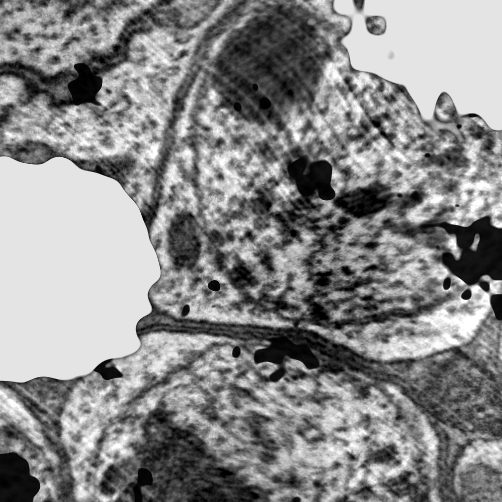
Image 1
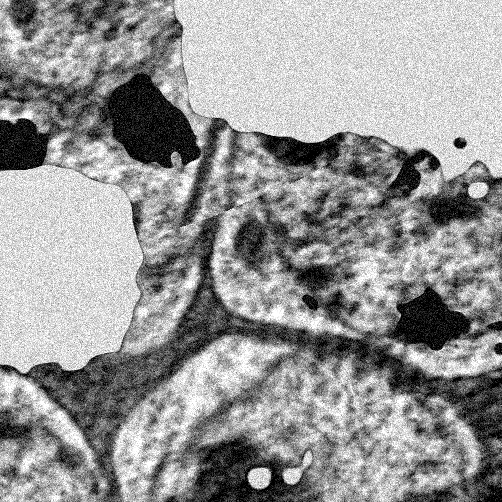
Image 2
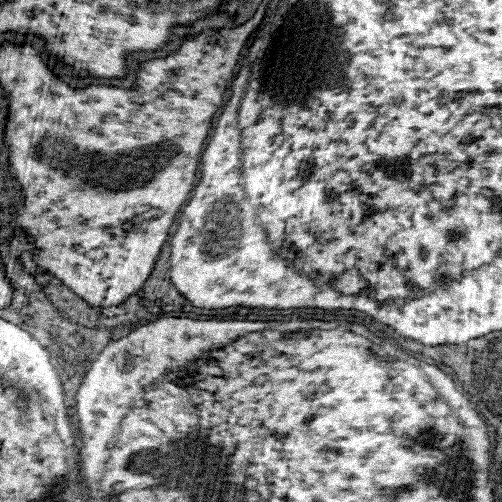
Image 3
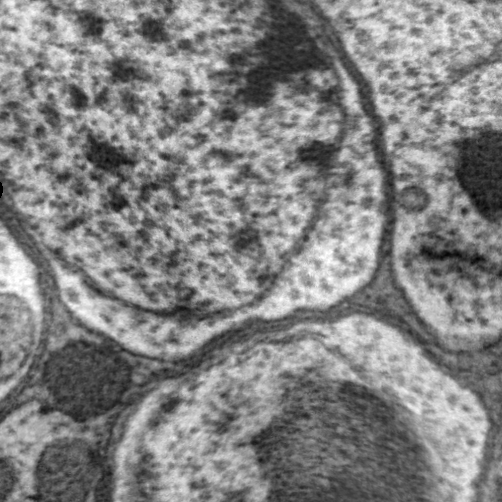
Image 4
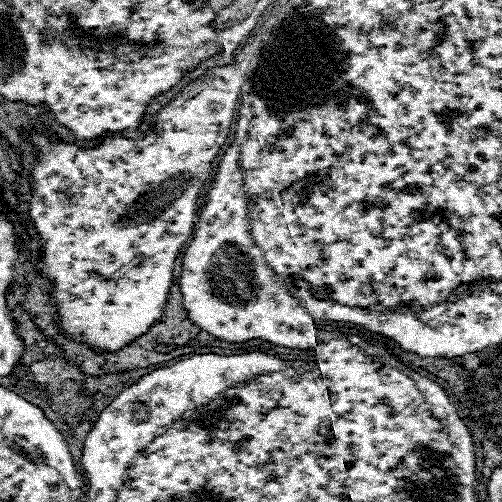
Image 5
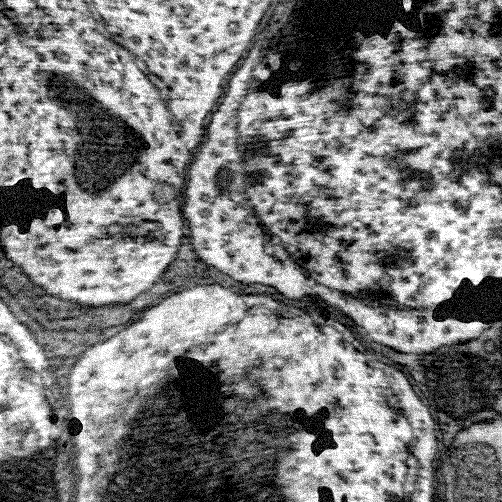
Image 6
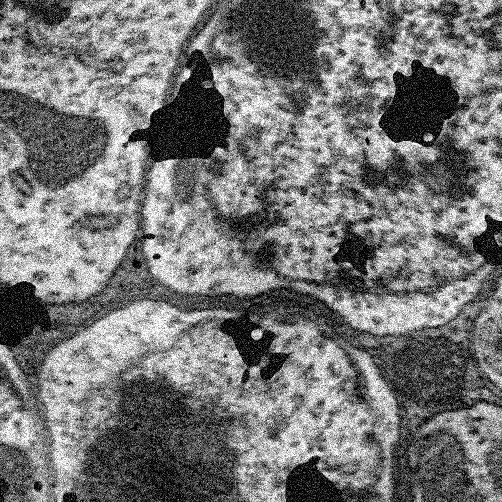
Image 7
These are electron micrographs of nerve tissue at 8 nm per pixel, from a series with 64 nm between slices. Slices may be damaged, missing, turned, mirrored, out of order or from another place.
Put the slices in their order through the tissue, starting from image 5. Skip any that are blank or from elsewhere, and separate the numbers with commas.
5, 3, 1, 2, 7, 6, 4

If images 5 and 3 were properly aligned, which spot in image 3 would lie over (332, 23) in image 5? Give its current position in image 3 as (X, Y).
(339, 11)

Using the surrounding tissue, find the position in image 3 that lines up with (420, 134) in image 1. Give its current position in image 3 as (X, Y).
(444, 113)

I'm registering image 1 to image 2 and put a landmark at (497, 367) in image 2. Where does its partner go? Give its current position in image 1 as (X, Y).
(438, 349)

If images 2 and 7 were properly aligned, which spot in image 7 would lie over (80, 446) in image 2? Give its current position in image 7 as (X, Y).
(6, 364)

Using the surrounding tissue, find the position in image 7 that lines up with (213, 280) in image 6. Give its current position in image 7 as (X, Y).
(156, 297)

